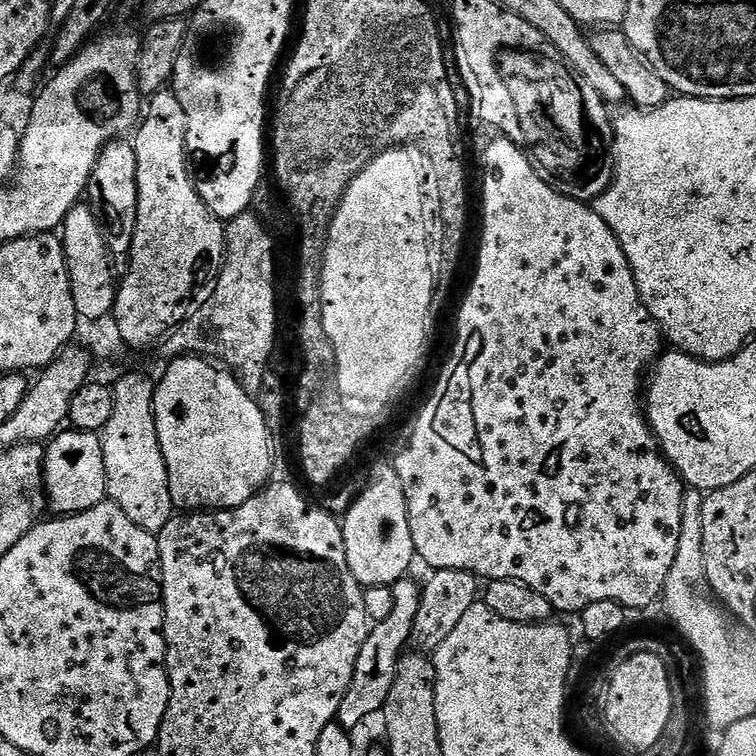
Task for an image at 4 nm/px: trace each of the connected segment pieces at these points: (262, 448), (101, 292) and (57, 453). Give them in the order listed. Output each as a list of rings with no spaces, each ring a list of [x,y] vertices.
[[[177,356],[156,384],[154,418],[162,458],[166,458],[168,489],[180,510],[227,510],[242,506],[269,483],[272,471],[272,440],[255,399],[242,390],[231,372],[203,356]]]
[[[81,202],[66,214],[62,225],[64,257],[68,259],[68,276],[72,279],[74,310],[82,320],[94,320],[112,314],[116,305],[117,285],[112,284],[113,261],[108,255],[108,247],[102,238],[96,216],[87,203]]]
[[[65,429],[52,437],[44,453],[46,508],[56,516],[77,516],[108,500],[108,475],[102,439],[97,433]]]

